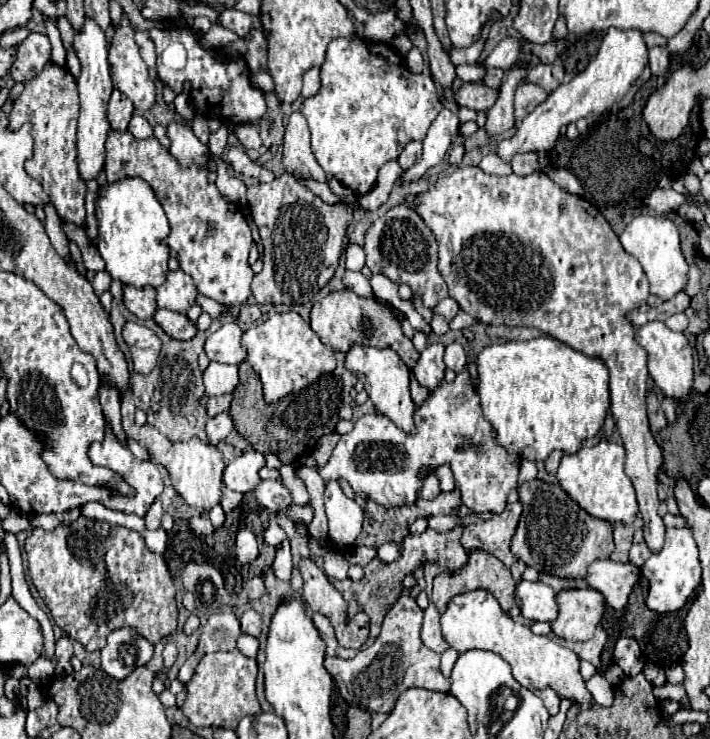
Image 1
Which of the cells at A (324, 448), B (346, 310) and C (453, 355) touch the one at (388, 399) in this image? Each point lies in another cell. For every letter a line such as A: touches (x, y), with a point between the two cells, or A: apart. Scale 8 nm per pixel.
A: apart
B: touches (382, 348)
C: apart

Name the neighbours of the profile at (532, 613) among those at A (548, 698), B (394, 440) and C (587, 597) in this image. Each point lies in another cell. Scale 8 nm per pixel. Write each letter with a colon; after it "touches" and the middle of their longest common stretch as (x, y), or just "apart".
A: apart
B: apart
C: touches (557, 609)

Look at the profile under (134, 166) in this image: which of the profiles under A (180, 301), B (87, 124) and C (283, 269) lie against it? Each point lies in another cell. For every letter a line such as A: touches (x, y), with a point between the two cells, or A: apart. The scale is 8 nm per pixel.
A: touches (191, 277)
B: touches (105, 149)
C: touches (250, 284)

